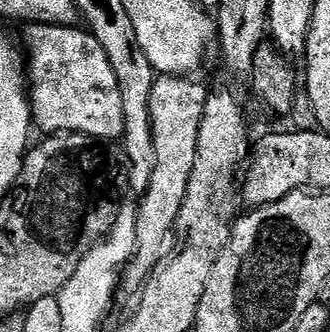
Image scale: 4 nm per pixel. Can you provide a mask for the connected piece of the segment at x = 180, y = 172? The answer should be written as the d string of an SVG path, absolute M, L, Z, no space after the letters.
M160 75L153 86L153 94L149 94L149 114L153 122L153 146L157 149L157 166L153 166L153 178L149 178L149 186L141 193L136 214L136 250L132 259L127 263L123 274L122 287L142 289L151 271L159 265L161 258L171 251L175 238L175 223L177 214L181 214L181 202L185 198L185 190L189 187L189 174L193 174L193 161L197 158L197 134L201 130L201 118L205 114L205 102L209 95L199 80L191 80L190 75L165 76Z

